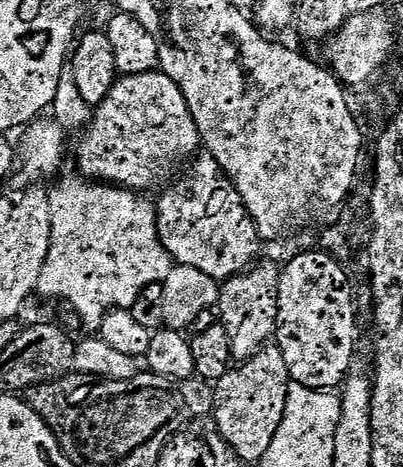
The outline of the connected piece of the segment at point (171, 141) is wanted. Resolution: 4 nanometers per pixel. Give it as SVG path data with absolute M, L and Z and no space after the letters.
M160 70L118 78L106 99L92 112L83 134L77 147L80 174L90 181L138 193L149 193L152 187L164 188L202 146L183 93Z

